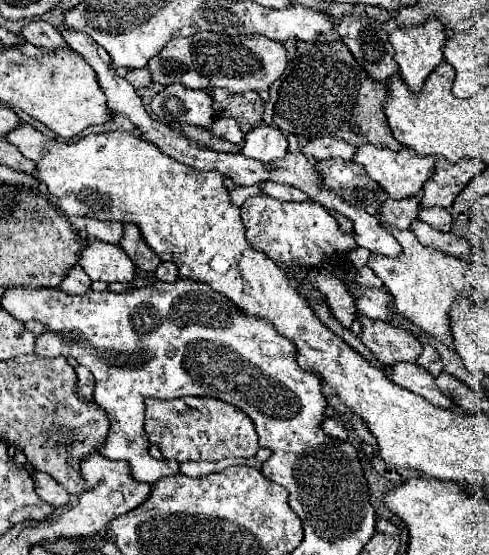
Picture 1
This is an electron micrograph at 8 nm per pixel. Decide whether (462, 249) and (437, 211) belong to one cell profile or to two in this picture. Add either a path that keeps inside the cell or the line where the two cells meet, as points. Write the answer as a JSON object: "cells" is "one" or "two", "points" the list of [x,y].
{"cells":"two","points":[[418,217],[421,220],[423,220],[423,222],[426,222],[429,226],[432,226],[435,230],[439,230],[439,232],[450,233]]}

